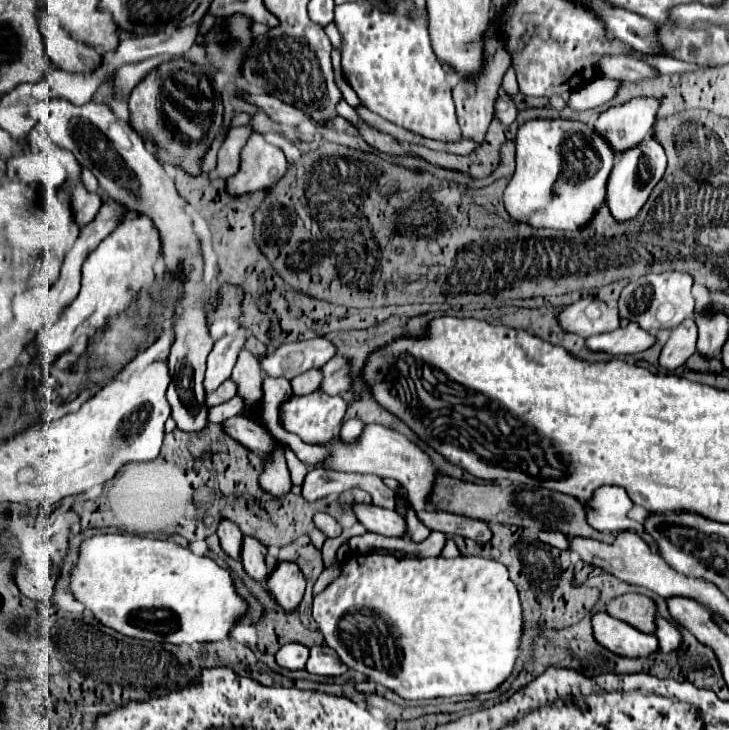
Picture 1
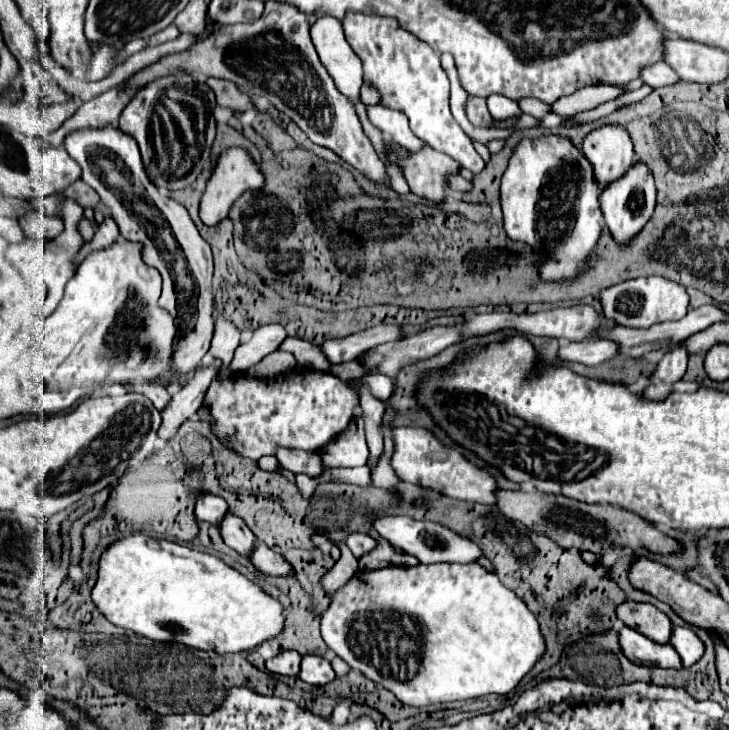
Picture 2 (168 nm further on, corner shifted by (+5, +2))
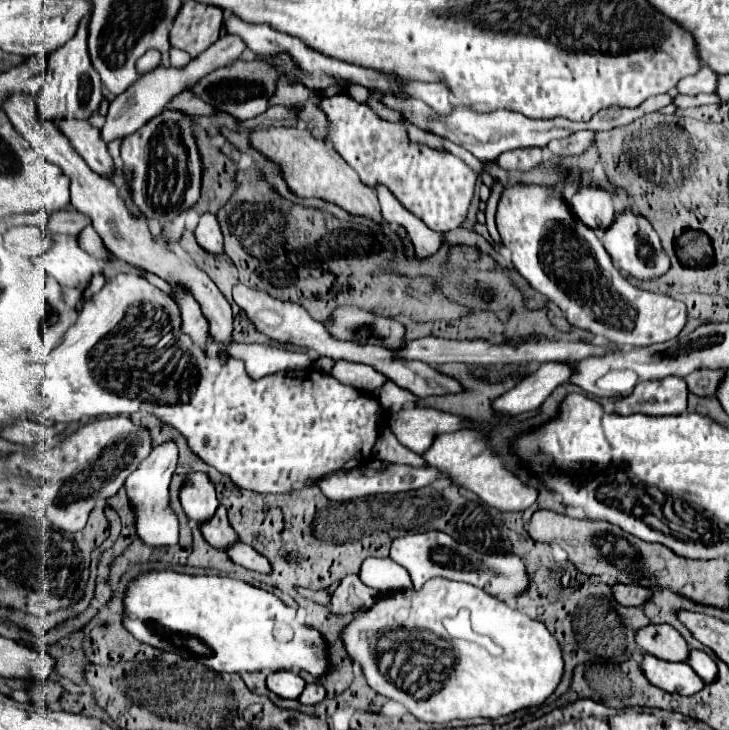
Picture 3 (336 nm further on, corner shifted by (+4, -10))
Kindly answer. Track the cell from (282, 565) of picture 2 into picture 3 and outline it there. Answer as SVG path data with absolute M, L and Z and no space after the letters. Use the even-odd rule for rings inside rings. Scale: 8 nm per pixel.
M234 542L232 546L226 548L226 554L228 558L234 562L234 564L240 564L244 568L250 568L250 570L256 570L256 572L270 572L270 562L256 554L252 546L244 544L244 542Z

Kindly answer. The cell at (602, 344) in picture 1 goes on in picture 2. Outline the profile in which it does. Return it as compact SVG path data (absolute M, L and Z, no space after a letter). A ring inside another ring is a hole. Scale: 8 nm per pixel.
M605 338L585 340L585 342L569 342L559 348L559 358L569 362L581 362L585 366L597 366L605 360L611 360L619 354L619 344Z

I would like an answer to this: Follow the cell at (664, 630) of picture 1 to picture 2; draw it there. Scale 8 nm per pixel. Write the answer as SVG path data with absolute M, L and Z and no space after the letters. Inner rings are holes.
M673 626L671 632L671 640L669 644L677 650L683 666L691 666L699 660L699 656L703 656L703 642L697 638L697 634L689 628L681 628L681 626Z

